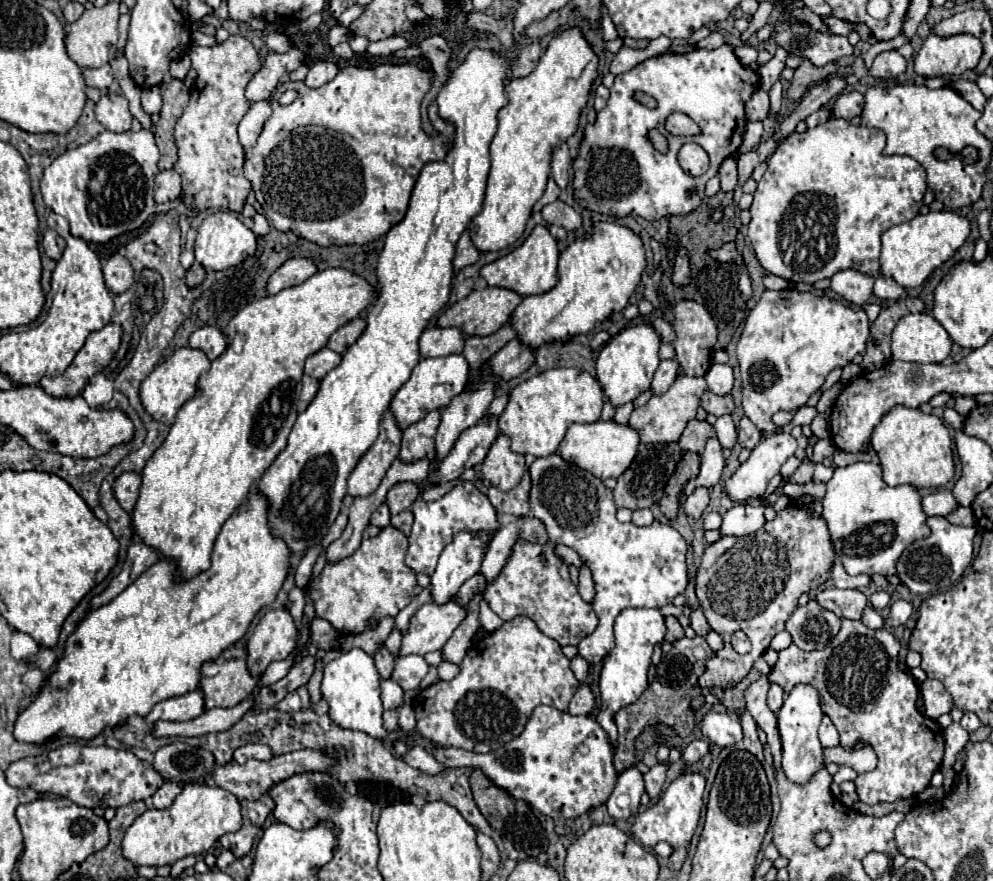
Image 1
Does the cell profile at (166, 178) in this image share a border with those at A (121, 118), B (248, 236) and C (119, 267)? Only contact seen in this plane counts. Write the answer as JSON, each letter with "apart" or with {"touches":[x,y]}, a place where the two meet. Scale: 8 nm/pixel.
{"A":"apart","B":"apart","C":"apart"}

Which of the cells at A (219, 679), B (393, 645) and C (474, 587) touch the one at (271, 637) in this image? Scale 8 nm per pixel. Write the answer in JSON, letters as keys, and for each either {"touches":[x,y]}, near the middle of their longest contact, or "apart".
{"A":{"touches":[249,671]},"B":"apart","C":"apart"}

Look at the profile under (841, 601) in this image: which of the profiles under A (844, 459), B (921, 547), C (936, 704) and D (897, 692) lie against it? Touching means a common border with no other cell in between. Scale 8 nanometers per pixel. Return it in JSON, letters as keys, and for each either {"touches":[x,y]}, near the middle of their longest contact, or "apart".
{"A":"apart","B":"apart","C":"apart","D":{"touches":[850,619]}}

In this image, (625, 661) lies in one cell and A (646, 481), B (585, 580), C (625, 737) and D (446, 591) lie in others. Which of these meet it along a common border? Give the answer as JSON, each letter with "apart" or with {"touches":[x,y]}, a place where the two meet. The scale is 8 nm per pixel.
{"A":"apart","B":"apart","C":{"touches":[619,709]},"D":"apart"}

